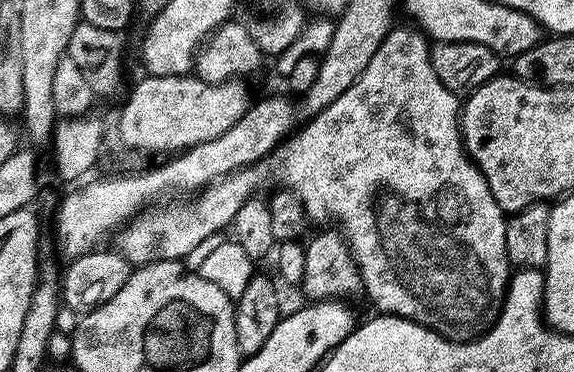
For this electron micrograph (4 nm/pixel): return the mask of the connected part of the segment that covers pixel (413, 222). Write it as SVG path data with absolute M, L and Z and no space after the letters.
M393 28L389 30L388 35L382 40L378 52L374 52L370 64L366 64L362 76L358 76L358 80L354 80L354 84L350 84L350 88L346 88L346 92L342 92L342 96L338 96L338 100L334 100L334 104L330 104L313 118L307 119L291 137L281 142L261 162L255 162L252 166L244 166L241 170L235 170L224 178L216 179L215 182L210 183L187 200L172 200L169 201L172 202L169 206L156 204L151 208L141 210L136 217L128 219L114 235L114 241L116 241L114 246L118 253L133 267L144 266L148 262L182 260L188 252L193 251L202 240L206 239L206 236L214 236L221 233L225 228L231 227L238 208L242 208L242 204L246 204L249 198L259 195L263 186L273 185L272 187L277 186L292 190L296 194L304 209L305 219L309 223L332 223L339 227L343 233L344 241L352 250L352 258L360 269L367 301L372 301L380 314L397 314L400 318L422 324L426 328L438 332L442 337L453 338L456 342L469 342L472 338L480 337L499 316L500 308L504 305L504 294L508 290L510 277L510 263L506 252L508 218L504 210L498 208L498 204L494 200L494 192L490 192L490 184L486 184L482 172L469 158L468 151L464 148L464 142L460 138L461 99L450 88L446 88L446 84L442 84L442 80L438 80L432 67L432 51L429 39L425 38L419 29L411 29Z

